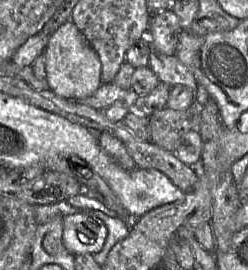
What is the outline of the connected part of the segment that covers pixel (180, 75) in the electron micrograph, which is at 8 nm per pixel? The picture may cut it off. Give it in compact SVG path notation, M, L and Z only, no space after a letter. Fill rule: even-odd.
M151 46L149 67L158 76L161 82L170 87L182 85L190 88L194 95L198 83L193 73L176 57L176 55L167 56Z

